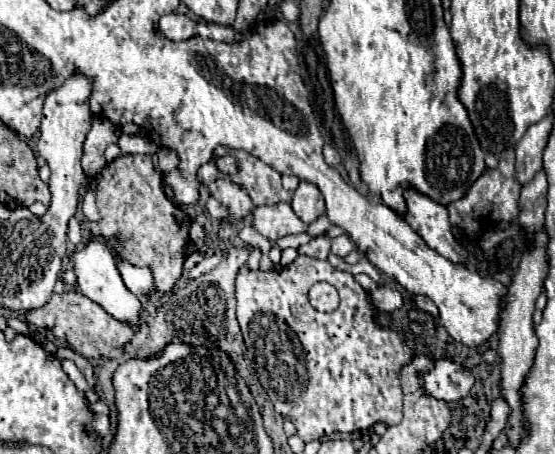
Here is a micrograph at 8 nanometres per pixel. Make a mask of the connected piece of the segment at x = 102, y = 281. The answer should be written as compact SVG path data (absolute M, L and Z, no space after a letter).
M91 238L81 252L75 252L73 254L73 270L75 270L77 280L79 280L79 290L87 298L91 298L93 302L97 302L115 320L127 322L133 330L139 328L139 318L141 318L141 310L143 310L141 308L141 302L123 284L121 274L119 274L117 264L115 264L115 256L111 254L111 250L105 246L103 240Z

